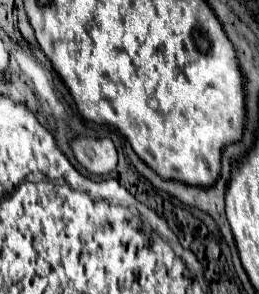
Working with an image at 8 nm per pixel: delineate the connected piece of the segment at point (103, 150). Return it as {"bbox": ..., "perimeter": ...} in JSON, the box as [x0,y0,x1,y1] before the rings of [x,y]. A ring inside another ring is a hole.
{"bbox":[70,137,118,175],"perimeter":[[[72,137],[70,149],[78,163],[94,175],[110,175],[118,165],[118,153],[114,143],[108,137],[90,139],[90,137]]]}

